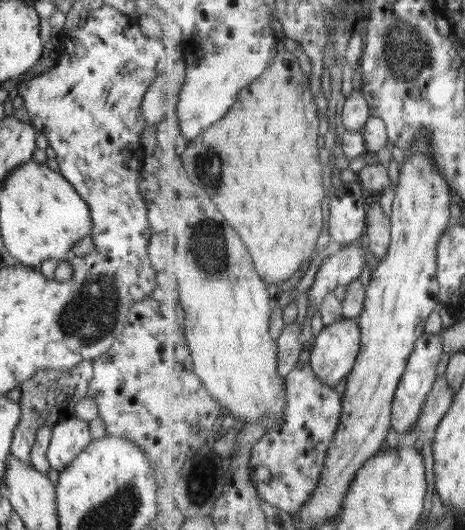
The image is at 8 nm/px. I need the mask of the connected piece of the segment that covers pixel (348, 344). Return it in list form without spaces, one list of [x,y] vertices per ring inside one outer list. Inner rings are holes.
[[[345,318],[326,325],[315,339],[311,361],[318,375],[331,386],[337,386],[357,366],[363,350],[363,328],[358,318]]]

